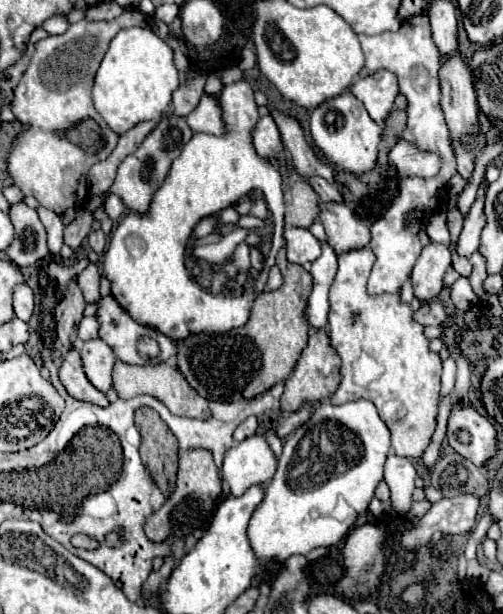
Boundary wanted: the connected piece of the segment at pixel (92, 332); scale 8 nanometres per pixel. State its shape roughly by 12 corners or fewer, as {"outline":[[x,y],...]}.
{"outline":[[82,317],[78,337],[82,341],[98,337],[98,321]]}

